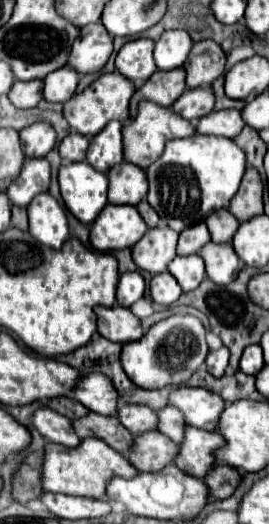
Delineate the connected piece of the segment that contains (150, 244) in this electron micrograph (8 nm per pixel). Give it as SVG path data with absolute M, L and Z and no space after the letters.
M170 227L148 229L138 241L138 245L132 247L132 259L140 269L152 275L162 273L166 271L168 263L176 257L176 241L178 233Z

